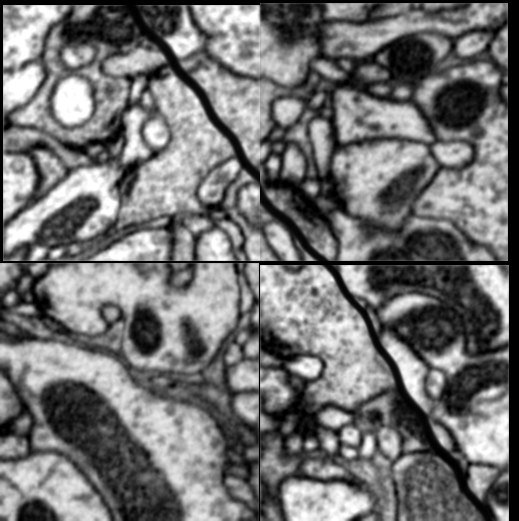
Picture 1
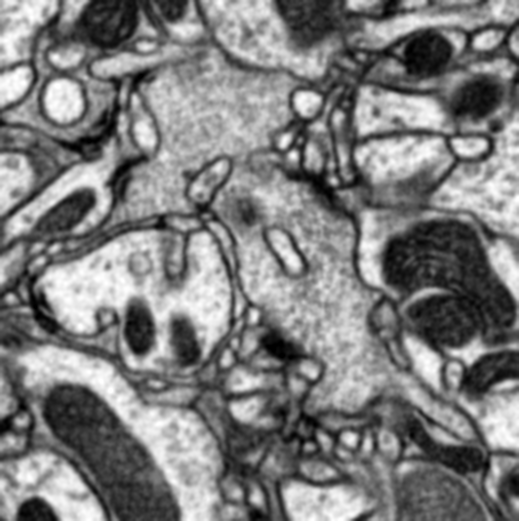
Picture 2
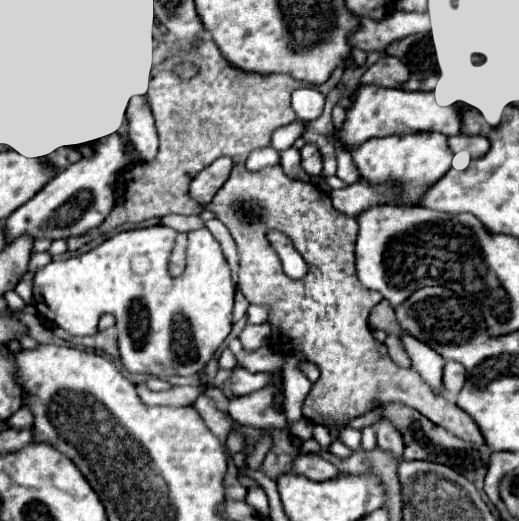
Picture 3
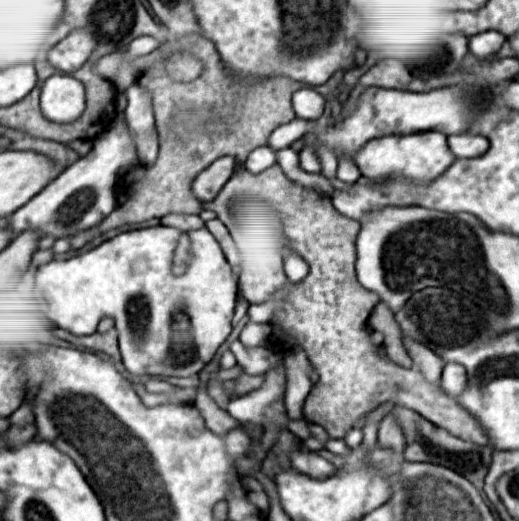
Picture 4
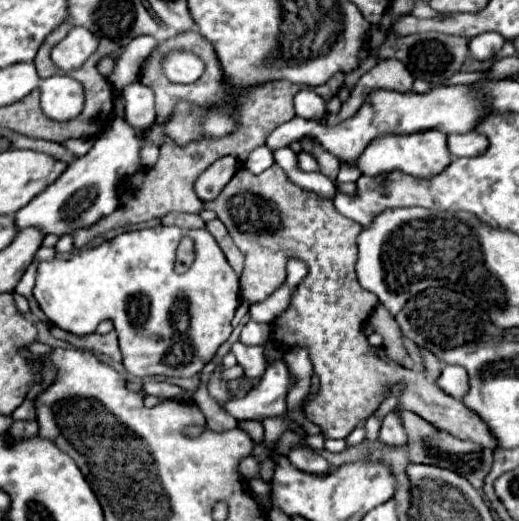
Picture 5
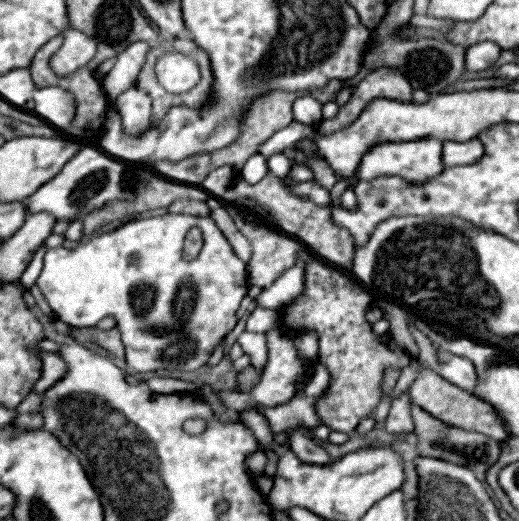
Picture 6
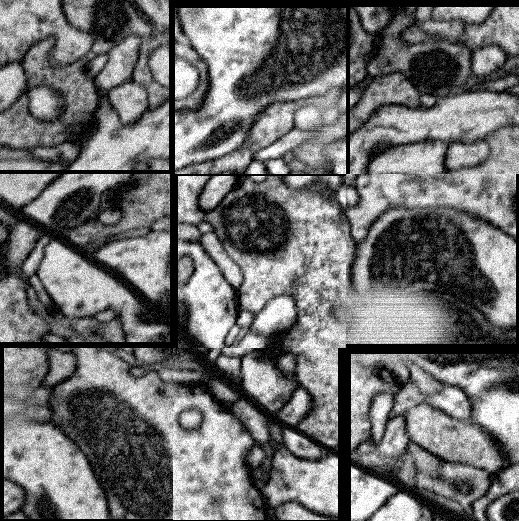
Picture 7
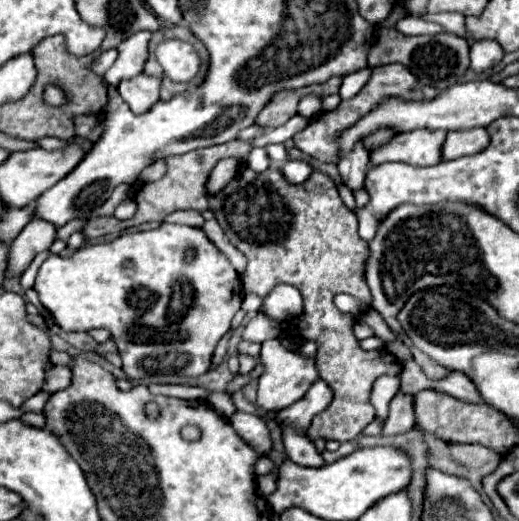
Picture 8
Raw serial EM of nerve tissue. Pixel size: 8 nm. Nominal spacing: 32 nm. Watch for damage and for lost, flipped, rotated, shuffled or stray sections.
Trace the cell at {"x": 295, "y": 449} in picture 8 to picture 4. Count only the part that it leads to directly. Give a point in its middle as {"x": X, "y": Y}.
{"x": 313, "y": 465}

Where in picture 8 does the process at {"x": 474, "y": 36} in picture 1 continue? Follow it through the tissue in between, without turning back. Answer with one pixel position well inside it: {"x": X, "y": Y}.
{"x": 483, "y": 54}

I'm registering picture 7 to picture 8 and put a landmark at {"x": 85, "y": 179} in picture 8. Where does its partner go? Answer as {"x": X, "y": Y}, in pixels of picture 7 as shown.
{"x": 72, "y": 187}

